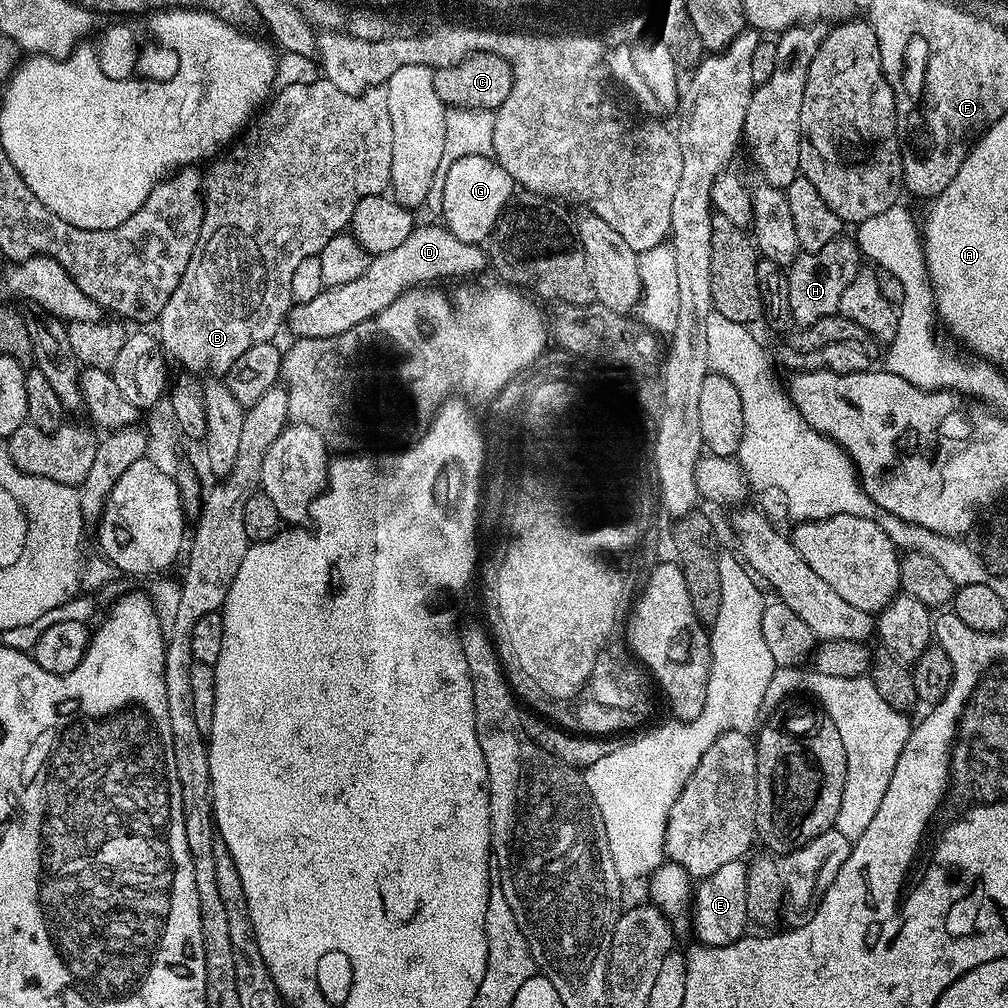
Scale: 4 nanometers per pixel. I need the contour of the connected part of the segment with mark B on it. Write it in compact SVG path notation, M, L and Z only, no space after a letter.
M317 78L309 84L288 84L280 93L278 92L267 101L263 111L249 123L243 135L223 155L211 161L212 169L209 170L208 176L206 172L203 177L204 217L198 242L194 246L194 254L190 254L190 262L186 262L186 270L178 286L174 286L174 294L170 294L162 314L158 317L158 339L161 349L184 367L181 369L192 374L201 374L200 372L206 371L207 368L212 374L226 374L230 366L238 358L242 358L246 350L250 350L250 346L275 341L276 331L285 327L288 312L294 303L290 294L290 278L294 278L296 267L306 258L319 256L322 246L326 246L330 238L341 235L351 225L354 206L358 206L362 198L387 193L390 188L390 154L394 150L394 129L390 127L387 87L367 88L355 96L338 90L338 86L334 86L326 79Z

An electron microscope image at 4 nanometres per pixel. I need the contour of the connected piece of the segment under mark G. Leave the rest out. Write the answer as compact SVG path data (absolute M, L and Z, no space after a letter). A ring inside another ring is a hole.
M492 156L458 158L443 173L438 188L440 212L444 215L443 227L449 228L454 238L462 238L462 242L483 245L504 213L505 206L513 199L512 191L514 185L510 174L506 174L506 170L502 170L500 163Z

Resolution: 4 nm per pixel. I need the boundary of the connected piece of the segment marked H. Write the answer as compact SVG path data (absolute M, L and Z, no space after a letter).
M837 238L826 242L822 250L800 252L796 259L787 265L788 309L792 315L793 325L813 324L818 322L818 318L839 313L842 293L846 286L850 286L850 282L854 282L862 267L862 253L857 248L855 239L844 239Z

